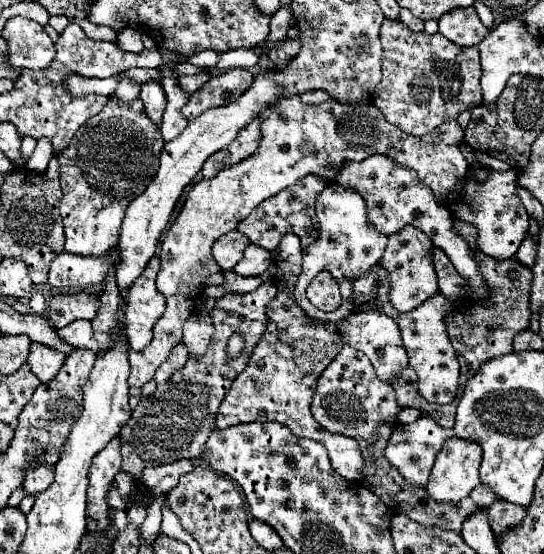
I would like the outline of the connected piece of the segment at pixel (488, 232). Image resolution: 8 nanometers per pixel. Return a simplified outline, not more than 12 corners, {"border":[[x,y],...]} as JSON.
{"border":[[492,171],[484,185],[464,177],[450,197],[478,227],[478,249],[516,255],[528,213],[516,171]]}

